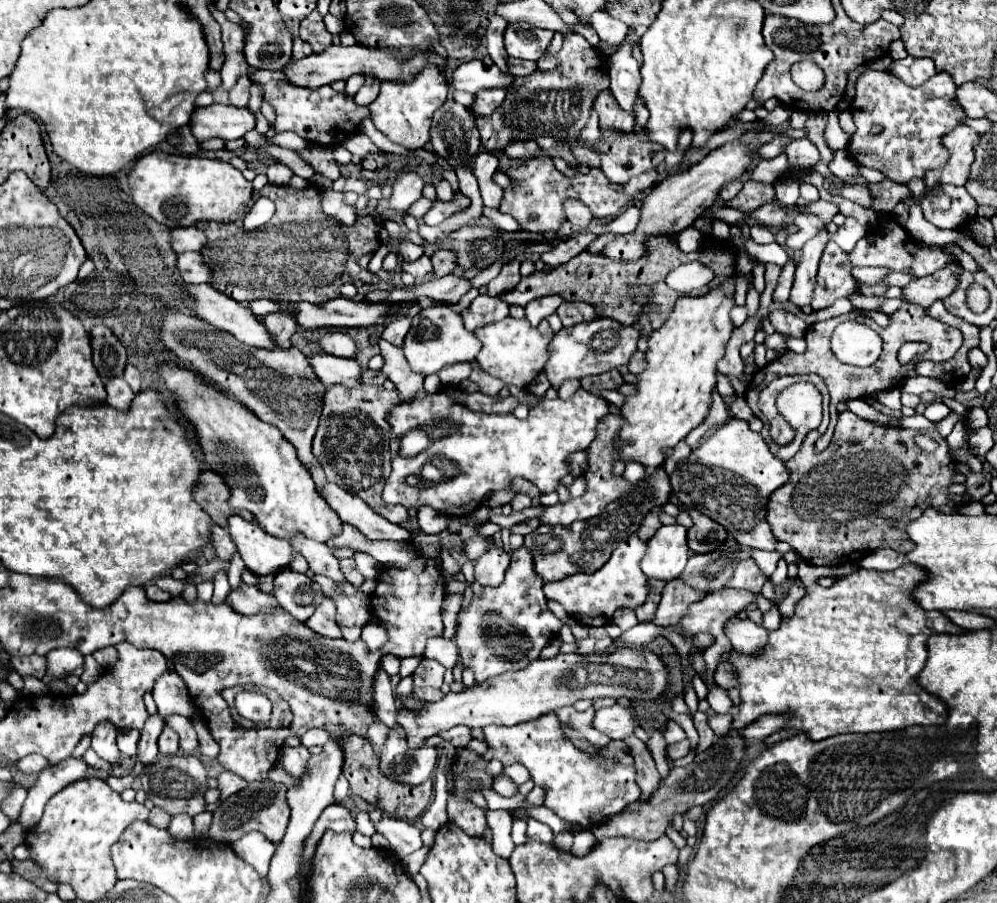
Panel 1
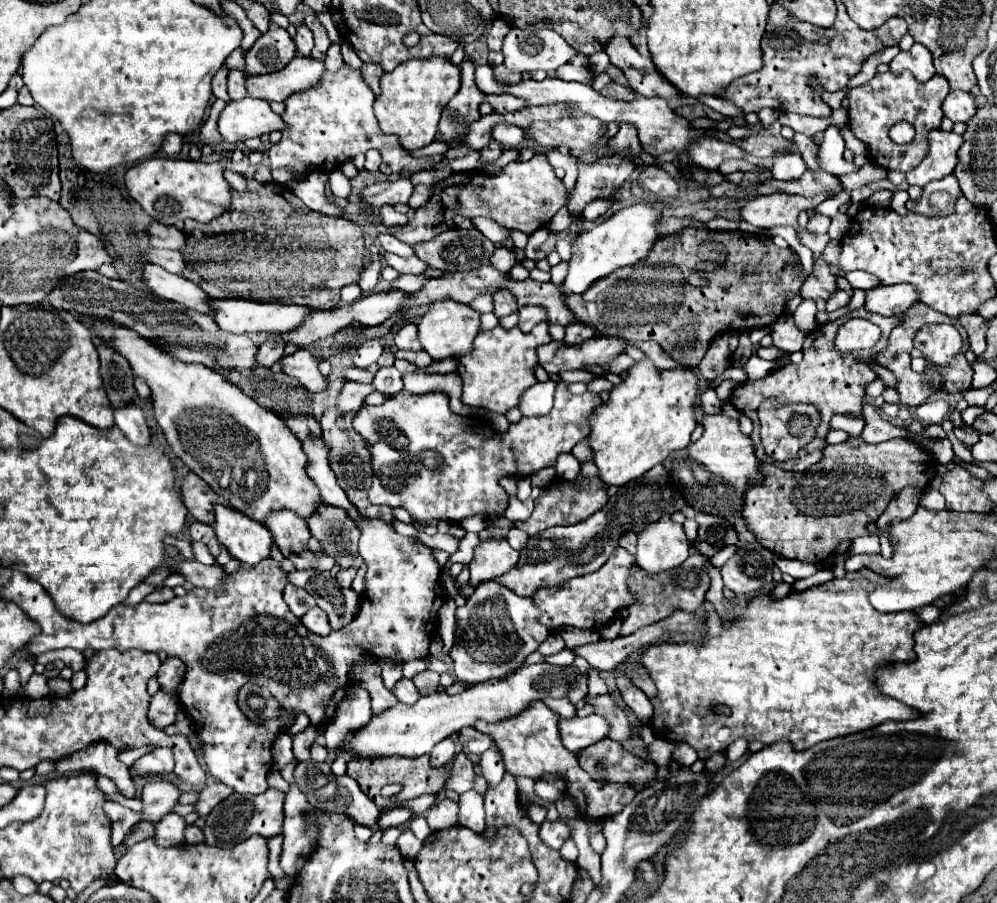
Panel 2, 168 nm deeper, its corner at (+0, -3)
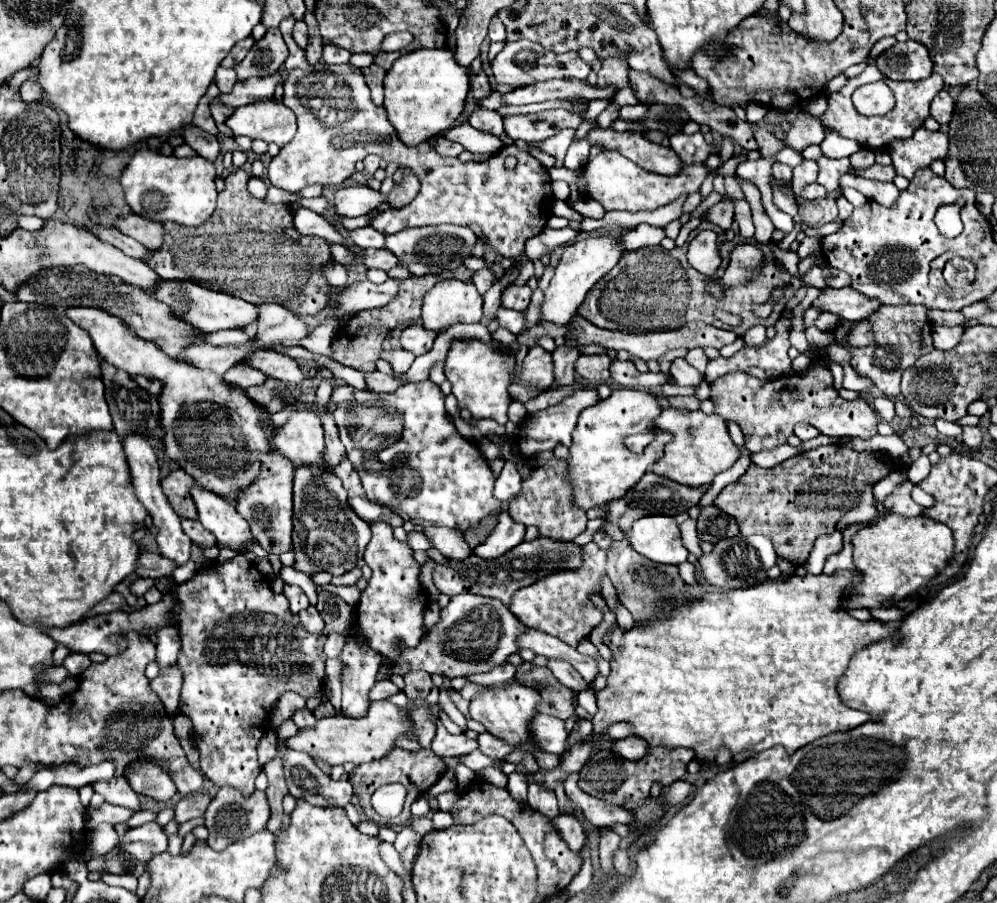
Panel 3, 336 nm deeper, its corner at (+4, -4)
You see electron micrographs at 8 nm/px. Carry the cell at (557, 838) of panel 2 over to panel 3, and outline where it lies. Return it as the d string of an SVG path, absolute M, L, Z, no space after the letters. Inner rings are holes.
M572 814L552 818L552 826L556 826L556 832L560 832L560 838L568 844L568 848L572 848L572 852L578 852L582 848L586 834Z

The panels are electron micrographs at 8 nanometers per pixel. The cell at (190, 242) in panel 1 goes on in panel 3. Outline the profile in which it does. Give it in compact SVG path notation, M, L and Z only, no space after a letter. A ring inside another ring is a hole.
M128 214L126 218L116 222L116 228L122 234L132 236L134 240L138 240L140 244L144 244L150 250L156 250L160 248L160 244L164 244L164 226L152 220L144 220L142 216Z

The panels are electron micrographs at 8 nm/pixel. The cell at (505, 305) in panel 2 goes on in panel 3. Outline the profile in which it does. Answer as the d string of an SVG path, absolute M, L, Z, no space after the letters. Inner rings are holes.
M508 286L502 290L502 308L512 310L526 310L530 304L532 290L528 286Z

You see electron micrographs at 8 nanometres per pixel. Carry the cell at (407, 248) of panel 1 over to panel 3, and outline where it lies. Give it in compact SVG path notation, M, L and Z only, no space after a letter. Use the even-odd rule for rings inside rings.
M366 226L366 228L352 230L350 240L360 248L384 248L386 238L380 232L376 232L372 226Z

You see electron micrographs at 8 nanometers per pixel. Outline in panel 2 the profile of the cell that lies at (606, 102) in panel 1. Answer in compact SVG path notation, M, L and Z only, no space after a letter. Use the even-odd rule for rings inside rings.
M608 83L602 91L602 95L608 95L608 97L616 97L616 99L634 99L634 91L630 87L624 87L620 83Z

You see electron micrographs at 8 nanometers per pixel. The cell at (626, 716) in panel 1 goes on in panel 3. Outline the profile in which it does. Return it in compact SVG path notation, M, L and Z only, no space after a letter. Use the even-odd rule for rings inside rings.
M540 714L532 720L532 738L546 752L552 752L552 754L560 756L566 750L566 744L568 744L566 724L564 724L564 720L556 718L556 716Z

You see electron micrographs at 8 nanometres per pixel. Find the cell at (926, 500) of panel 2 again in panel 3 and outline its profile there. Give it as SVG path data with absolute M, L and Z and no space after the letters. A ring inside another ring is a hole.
M902 482L884 502L886 510L890 512L896 512L896 514L902 514L902 516L918 516L922 514L924 506L916 504L912 498L910 498L910 482Z

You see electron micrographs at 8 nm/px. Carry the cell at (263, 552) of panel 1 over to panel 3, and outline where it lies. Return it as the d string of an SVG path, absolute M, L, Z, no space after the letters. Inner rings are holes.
M200 486L192 488L192 498L198 508L198 520L206 530L216 536L220 548L232 548L236 552L246 552L252 532L248 522L238 514L238 510L224 498L202 490Z

